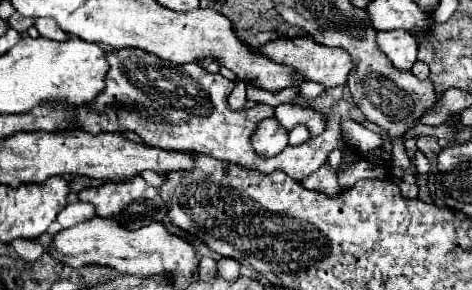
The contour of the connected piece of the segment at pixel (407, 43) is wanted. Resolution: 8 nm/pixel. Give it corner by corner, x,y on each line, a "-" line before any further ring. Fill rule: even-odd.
390,30
378,32
378,46
392,60
398,70
410,70
416,62
418,42
406,30

